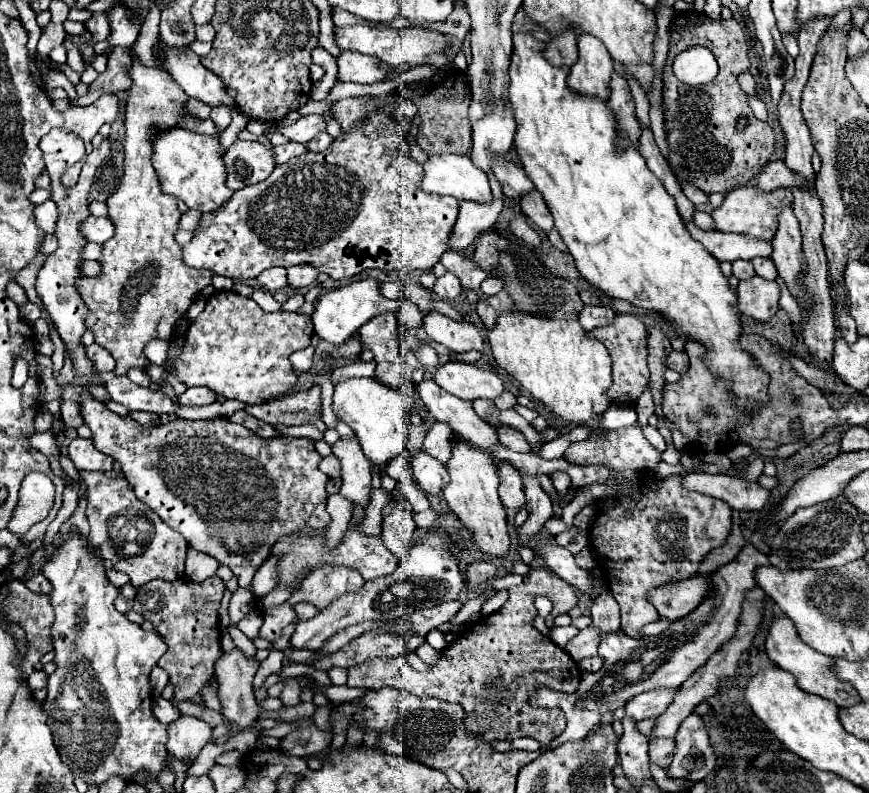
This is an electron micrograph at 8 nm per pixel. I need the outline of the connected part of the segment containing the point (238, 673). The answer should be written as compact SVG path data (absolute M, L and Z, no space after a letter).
M234 649L228 655L222 655L216 661L216 677L220 681L218 687L218 699L222 703L222 715L230 721L230 725L244 729L246 725L252 725L260 717L260 707L252 695L252 679L258 671L258 661L246 659L238 649Z

